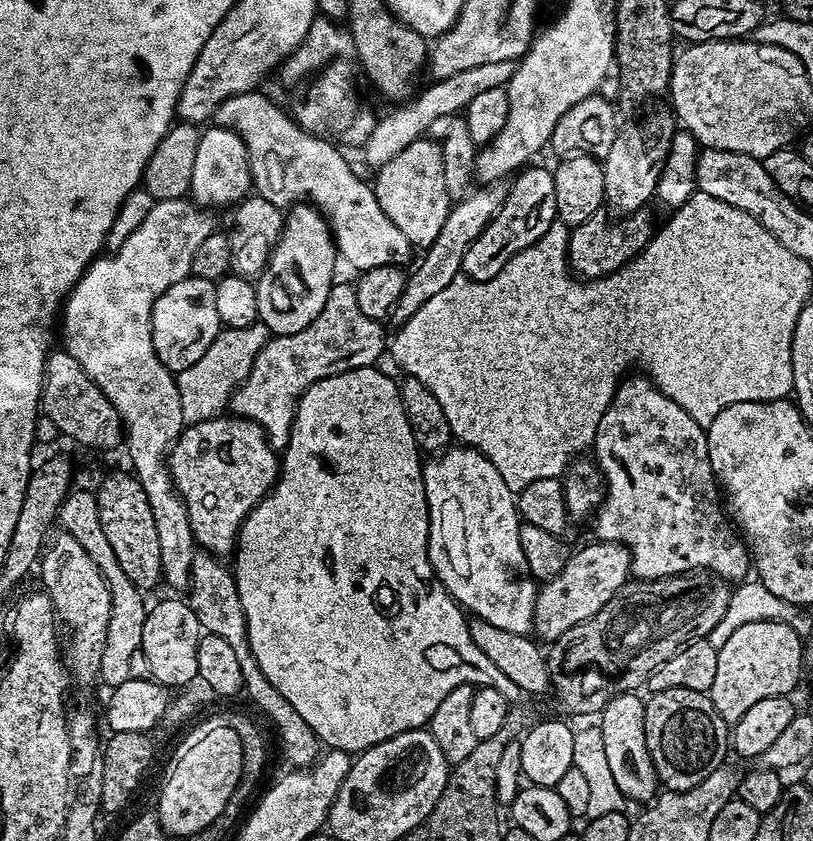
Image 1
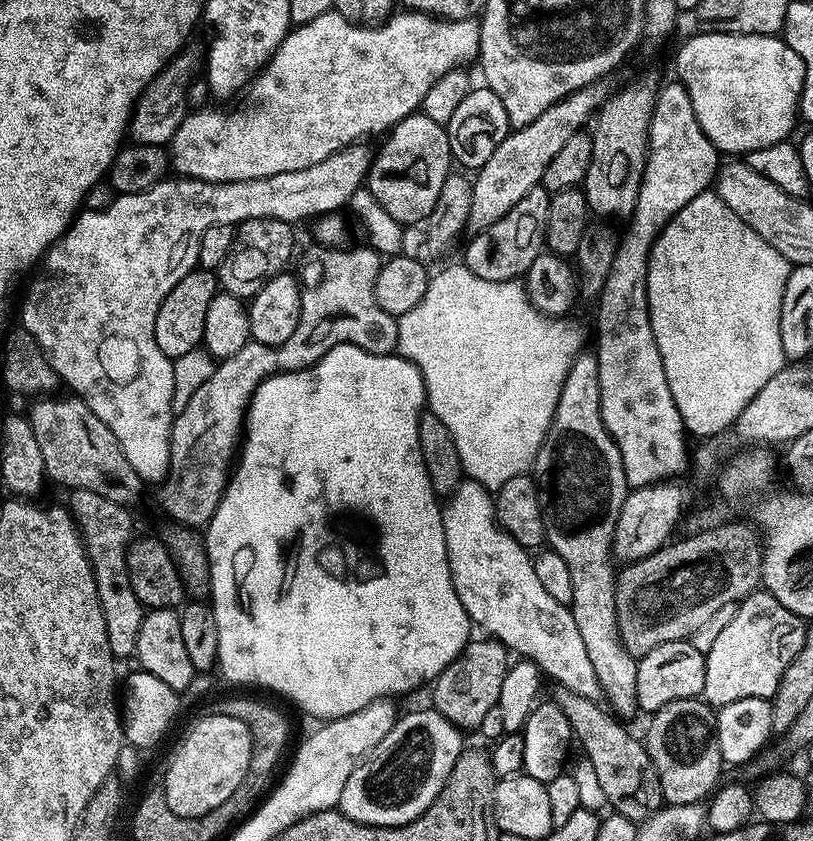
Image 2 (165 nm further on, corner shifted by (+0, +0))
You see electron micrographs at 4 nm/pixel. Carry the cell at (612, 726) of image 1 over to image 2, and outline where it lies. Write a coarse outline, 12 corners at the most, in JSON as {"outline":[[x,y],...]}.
{"outline":[[598,362],[568,367],[534,465],[601,693],[637,715],[616,617],[630,485]]}

